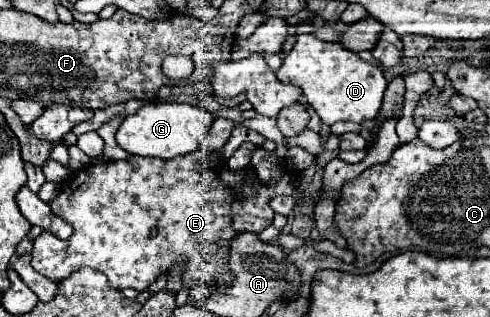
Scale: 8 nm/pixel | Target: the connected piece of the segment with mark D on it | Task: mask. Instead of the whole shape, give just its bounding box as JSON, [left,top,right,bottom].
[276,35,386,125]

